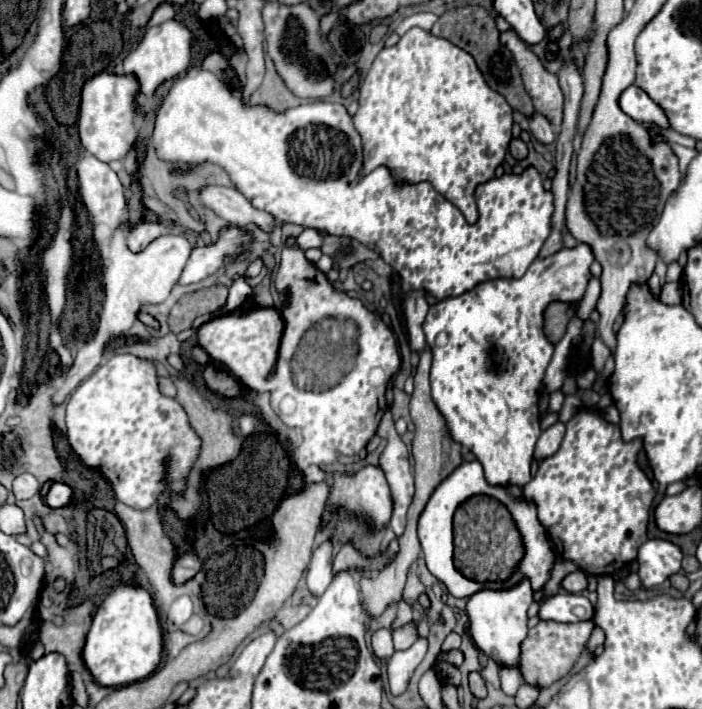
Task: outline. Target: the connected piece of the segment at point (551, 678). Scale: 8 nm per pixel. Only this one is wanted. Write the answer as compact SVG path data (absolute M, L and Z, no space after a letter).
M539 621L533 629L529 629L527 639L521 645L521 675L529 685L535 687L549 687L551 683L565 677L573 663L579 659L581 651L585 649L589 635L593 631L593 621L579 621L579 623L553 623L553 621Z

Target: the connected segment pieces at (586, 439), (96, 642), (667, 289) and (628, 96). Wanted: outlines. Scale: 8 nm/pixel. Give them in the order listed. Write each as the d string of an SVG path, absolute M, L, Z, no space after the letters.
M587 407L579 409L571 421L567 421L567 433L555 455L539 461L533 479L523 485L523 495L537 503L539 521L549 531L555 551L561 559L573 561L587 575L613 575L637 557L637 549L647 541L647 523L653 499L657 495L649 477L637 463L637 455L643 449L643 439L625 443L621 439L619 425L605 421L599 411Z
M135 579L119 581L107 593L107 597L103 599L103 603L97 607L93 615L93 625L89 629L87 643L83 649L83 661L87 669L91 671L91 675L95 677L99 685L125 687L149 677L155 671L155 667L161 661L161 649L163 649L163 637L161 637L161 627L159 627L159 619L157 619L157 611L155 611L151 595Z
M665 283L659 299L667 305L679 305L682 302L682 289L679 287L679 283Z
M631 85L623 91L623 95L619 97L619 105L629 117L639 123L669 127L669 119L667 115L663 115L663 109L637 85Z

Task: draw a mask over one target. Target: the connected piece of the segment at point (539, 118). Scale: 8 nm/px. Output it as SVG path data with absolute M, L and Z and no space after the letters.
M535 113L535 115L529 119L529 125L531 125L531 133L533 133L533 137L535 137L539 143L547 145L547 143L551 143L551 141L555 139L553 129L551 129L549 121L547 121L543 115Z

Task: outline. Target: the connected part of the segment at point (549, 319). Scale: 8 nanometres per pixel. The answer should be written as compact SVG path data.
M549 303L547 311L543 313L543 331L551 345L557 345L565 335L567 321L573 315L573 307L567 303Z

